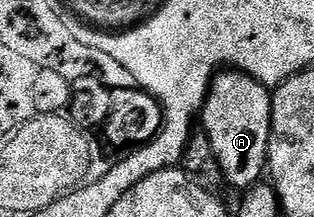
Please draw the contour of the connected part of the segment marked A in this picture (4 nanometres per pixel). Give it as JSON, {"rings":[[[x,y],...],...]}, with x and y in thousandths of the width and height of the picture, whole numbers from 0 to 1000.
{"rings":[[[704,323],[662,401],[646,535],[643,604],[666,627],[678,724],[717,834],[761,876],[787,876],[831,843],[854,765],[866,576],[866,424],[857,392],[796,359],[780,332]]]}

